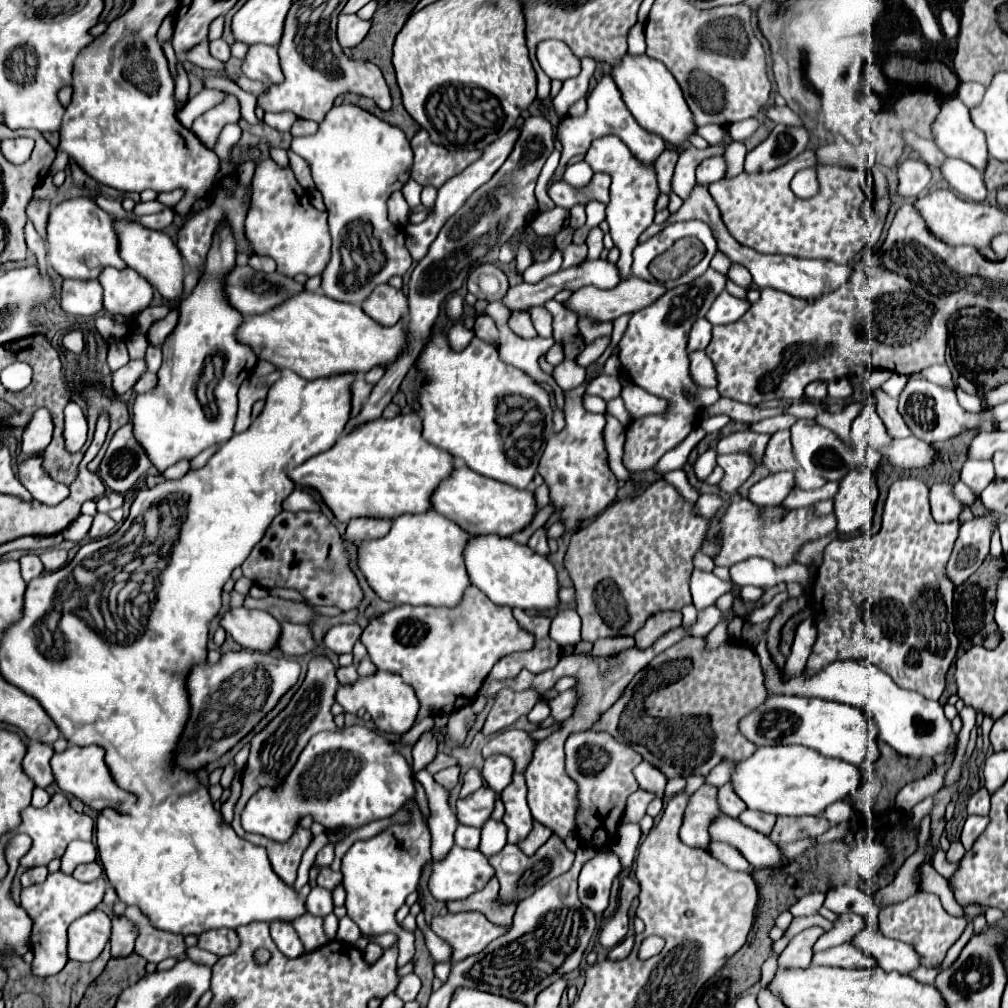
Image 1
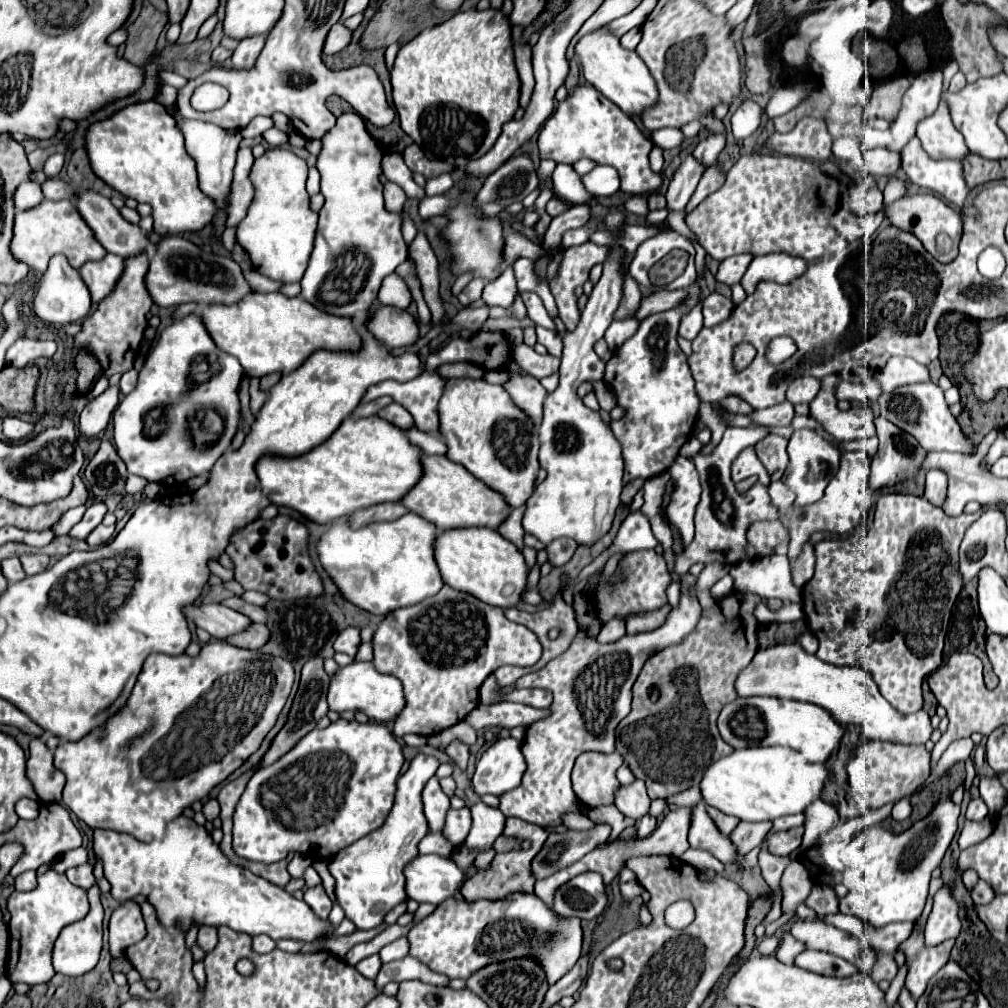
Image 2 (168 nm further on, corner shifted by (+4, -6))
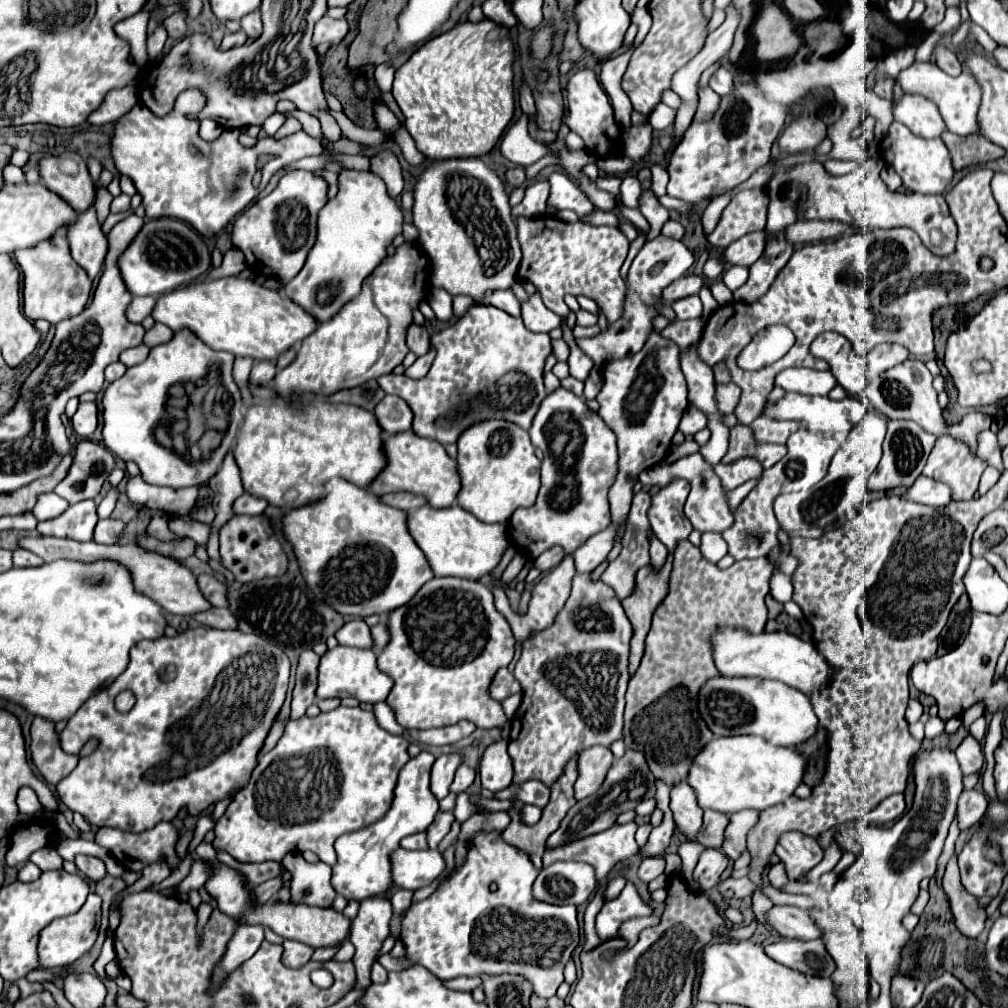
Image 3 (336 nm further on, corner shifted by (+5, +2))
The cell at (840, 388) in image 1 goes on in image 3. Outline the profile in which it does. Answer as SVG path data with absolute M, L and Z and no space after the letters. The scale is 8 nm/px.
M788 392L784 398L780 398L774 404L766 404L762 416L768 416L772 420L796 420L802 422L802 426L808 432L820 432L820 434L846 434L850 432L856 424L862 422L866 414L866 406L858 398L844 398L844 400L832 400L828 396L804 396L804 394L794 394Z

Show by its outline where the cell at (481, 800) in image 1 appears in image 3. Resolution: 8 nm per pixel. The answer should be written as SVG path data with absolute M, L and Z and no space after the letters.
M438 812L438 814L436 814L434 822L432 822L432 824L428 826L428 830L426 830L428 848L432 848L432 850L436 850L436 848L438 848L440 840L448 834L448 830L450 830L450 824L452 824L452 822L454 822L452 812Z

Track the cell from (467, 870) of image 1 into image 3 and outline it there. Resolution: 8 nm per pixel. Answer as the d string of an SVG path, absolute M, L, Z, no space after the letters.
M398 848L392 852L392 884L396 888L406 890L418 890L422 886L428 886L432 880L436 880L444 870L444 858L438 850L404 850Z

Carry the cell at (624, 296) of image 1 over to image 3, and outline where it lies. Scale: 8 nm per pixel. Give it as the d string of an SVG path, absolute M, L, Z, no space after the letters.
M688 274L688 276L682 276L678 278L676 282L672 282L666 290L664 290L664 300L666 302L674 302L678 298L686 298L686 296L692 296L692 294L698 294L700 288L704 286L704 278L698 276L698 274Z

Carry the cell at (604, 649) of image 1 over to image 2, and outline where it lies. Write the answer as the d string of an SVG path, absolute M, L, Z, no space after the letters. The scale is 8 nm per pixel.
M611 620L607 626L603 626L603 630L597 634L597 640L601 644L609 644L609 642L617 642L619 638L625 636L625 622L623 620Z

